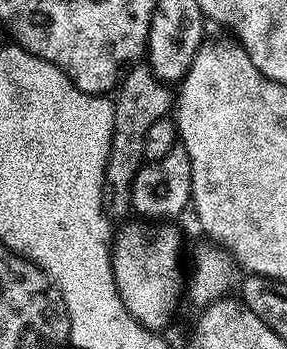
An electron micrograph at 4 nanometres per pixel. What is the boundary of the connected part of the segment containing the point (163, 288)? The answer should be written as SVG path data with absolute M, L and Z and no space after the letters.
M174 224L157 225L156 229L151 225L127 225L120 233L118 230L111 246L111 270L119 297L129 312L145 328L163 331L179 301L179 248L185 241Z

